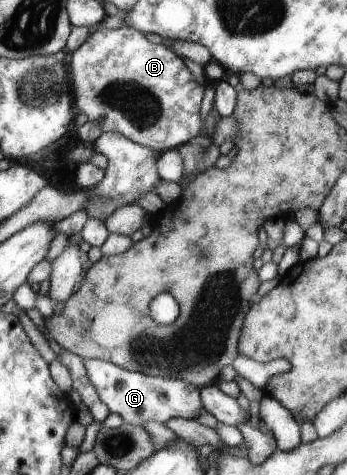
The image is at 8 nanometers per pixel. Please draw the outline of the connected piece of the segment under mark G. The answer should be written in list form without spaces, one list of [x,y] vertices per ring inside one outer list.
[[[84,360],[89,379],[110,413],[119,413],[125,423],[142,426],[145,422],[165,424],[173,418],[193,418],[202,407],[200,389],[179,378],[148,376],[103,360]]]

